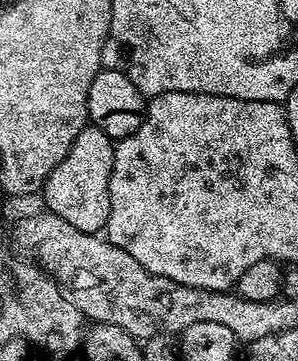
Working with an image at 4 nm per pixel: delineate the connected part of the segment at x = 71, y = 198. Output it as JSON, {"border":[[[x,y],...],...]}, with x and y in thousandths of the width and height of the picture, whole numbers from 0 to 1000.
{"border":[[[295,349],[245,382],[245,404],[232,404],[232,427],[191,449],[178,482],[164,482],[158,501],[144,507],[138,551],[148,554],[154,584],[191,593],[191,604],[218,604],[232,626],[258,626],[275,643],[342,645],[359,626],[366,604],[366,504],[379,482],[379,438],[386,435],[389,391],[366,371],[342,366],[336,355]]]}

